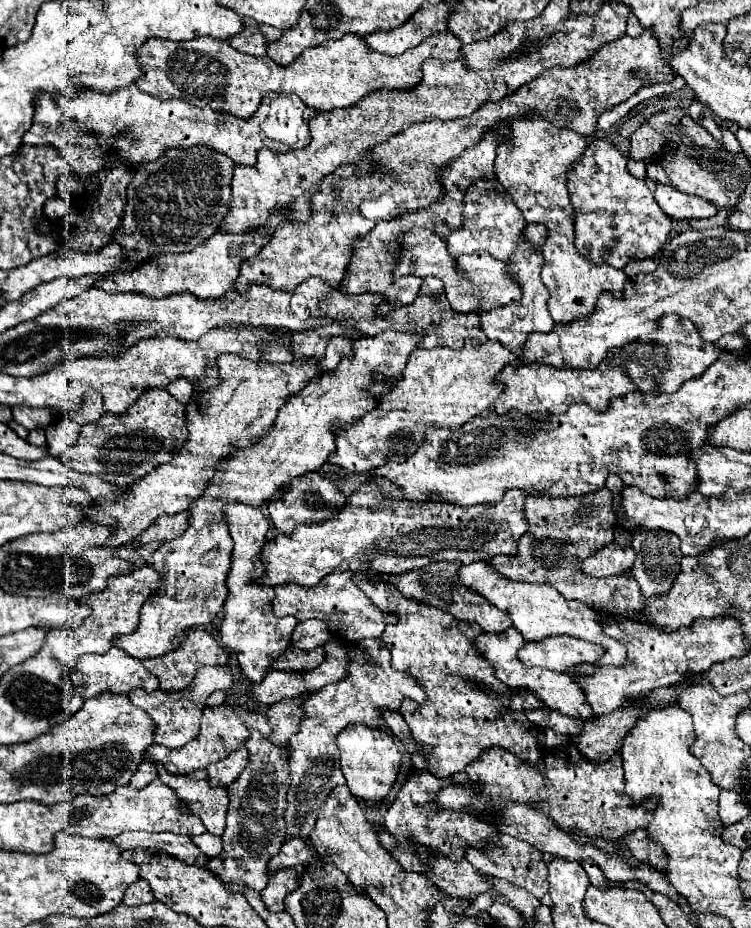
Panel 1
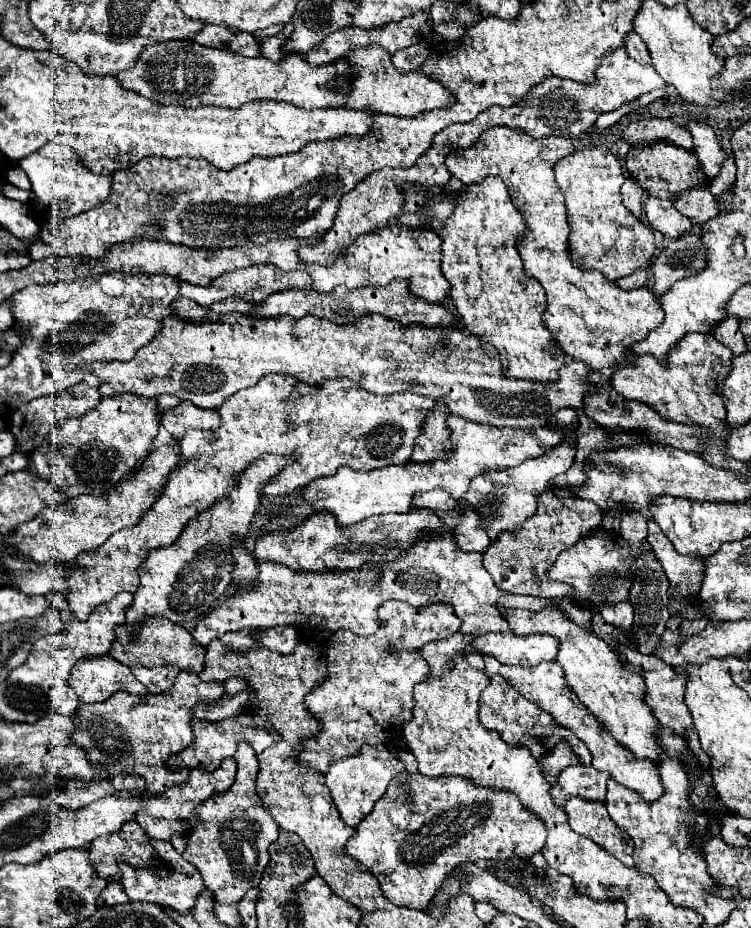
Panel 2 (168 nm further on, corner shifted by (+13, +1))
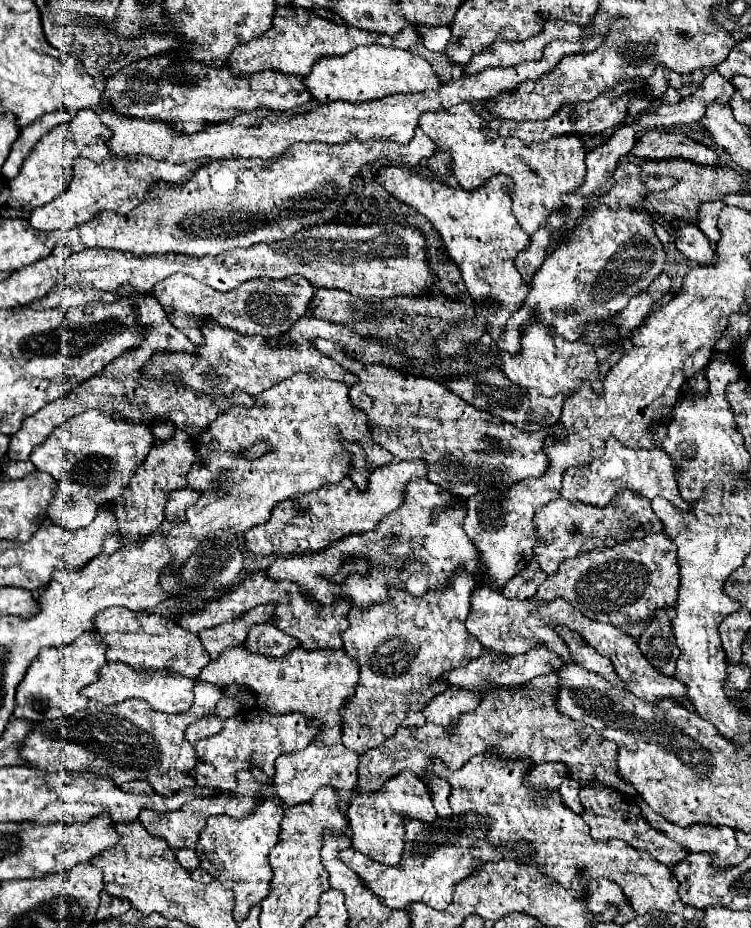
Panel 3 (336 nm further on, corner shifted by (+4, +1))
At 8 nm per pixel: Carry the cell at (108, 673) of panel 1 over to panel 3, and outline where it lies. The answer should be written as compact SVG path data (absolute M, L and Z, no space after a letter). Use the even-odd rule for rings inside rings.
M110 662L98 672L98 682L94 682L88 688L88 698L98 700L102 704L118 704L128 698L144 698L146 702L150 702L150 706L154 710L178 714L178 712L184 712L190 708L192 696L194 696L192 686L194 686L194 680L176 676L172 672L136 672L128 664Z

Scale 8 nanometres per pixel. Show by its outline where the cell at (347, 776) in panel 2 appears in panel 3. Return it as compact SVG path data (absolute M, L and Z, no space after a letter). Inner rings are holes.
M400 772L384 782L376 792L354 792L348 808L350 828L352 828L352 846L362 854L368 854L372 860L396 866L400 862L404 846L404 818L418 818L424 822L434 822L438 818L430 794L422 780L414 772Z

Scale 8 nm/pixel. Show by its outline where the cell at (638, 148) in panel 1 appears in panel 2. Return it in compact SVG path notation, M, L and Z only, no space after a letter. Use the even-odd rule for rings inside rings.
M657 142L653 146L633 146L627 154L625 168L639 182L639 186L653 198L667 198L671 202L677 200L677 196L685 190L691 190L695 186L705 186L709 180L699 164L699 160L693 156L693 152L679 148L671 142Z

